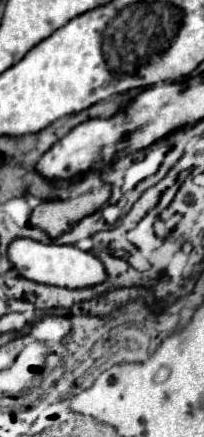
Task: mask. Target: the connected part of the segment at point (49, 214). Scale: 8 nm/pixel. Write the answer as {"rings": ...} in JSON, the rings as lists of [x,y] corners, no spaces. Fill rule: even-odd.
{"rings":[[[104,183],[98,191],[86,191],[74,199],[66,201],[42,201],[30,217],[30,223],[44,229],[50,237],[66,233],[82,217],[98,211],[110,197],[112,185]]]}

